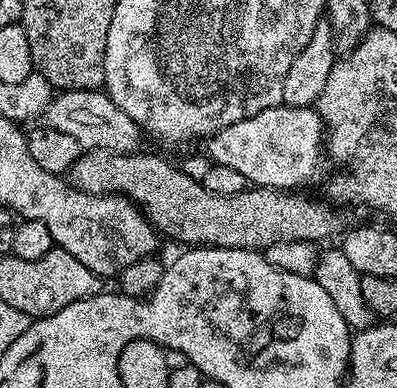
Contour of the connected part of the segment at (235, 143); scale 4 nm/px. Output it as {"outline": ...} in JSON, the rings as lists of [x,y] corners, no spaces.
{"outline":[[[283,103],[218,130],[214,135],[207,137],[207,144],[209,161],[238,170],[238,174],[247,178],[249,185],[257,188],[300,190],[303,189],[303,184],[308,184],[315,178],[316,171],[320,168],[320,152],[322,156],[322,149],[326,144],[326,133],[315,107],[289,108]]]}

